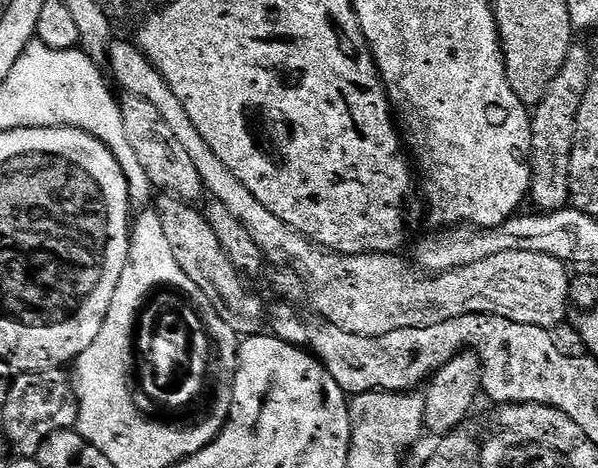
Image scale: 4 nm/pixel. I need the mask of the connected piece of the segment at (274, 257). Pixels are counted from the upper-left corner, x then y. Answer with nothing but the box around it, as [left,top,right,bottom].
[106,40,572,337]

